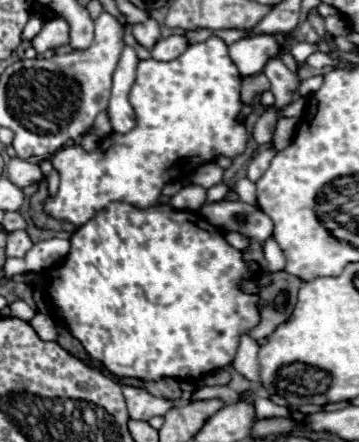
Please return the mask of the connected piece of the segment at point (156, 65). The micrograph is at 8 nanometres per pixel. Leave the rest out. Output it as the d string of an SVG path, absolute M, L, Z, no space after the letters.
M212 36L212 38L208 38L206 42L192 44L192 46L188 46L188 50L186 50L182 56L178 56L178 58L172 60L172 62L158 62L158 60L152 60L152 58L150 58L150 60L142 60L142 62L138 64L136 82L134 82L134 86L132 86L132 90L130 90L130 103L134 108L137 122L136 128L132 128L128 134L116 134L116 132L114 132L114 134L106 136L94 152L84 152L84 150L80 148L80 145L74 144L61 148L52 156L52 164L54 164L54 168L60 172L62 182L60 182L58 192L56 192L50 200L44 200L44 212L46 212L48 216L52 216L52 218L56 218L56 220L68 220L68 222L72 222L76 228L80 228L80 226L86 224L90 218L94 218L96 212L108 208L112 202L126 202L126 204L132 204L132 206L136 206L136 208L152 208L152 206L158 204L158 198L160 198L160 194L162 194L162 186L164 186L166 182L174 182L174 180L180 180L180 182L182 182L182 180L186 180L186 178L190 176L190 172L194 172L200 164L206 164L206 162L214 160L216 156L230 156L230 158L234 158L234 156L242 154L244 148L246 148L246 138L248 138L248 136L246 136L246 128L236 122L236 114L238 114L240 108L242 108L242 102L240 102L240 72L238 72L238 68L234 68L234 62L232 62L230 56L228 56L228 46L226 46L220 38L214 38L214 36Z

